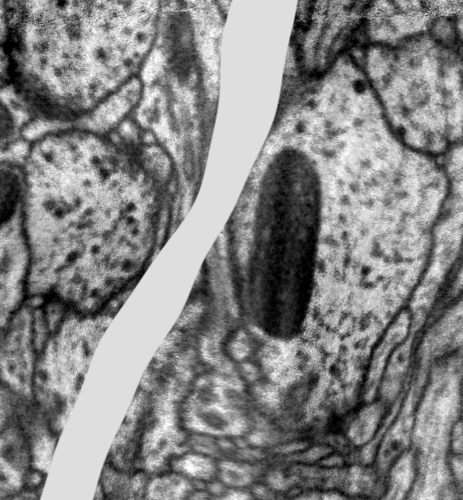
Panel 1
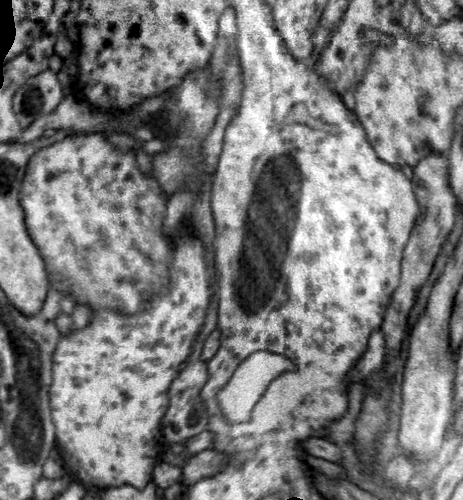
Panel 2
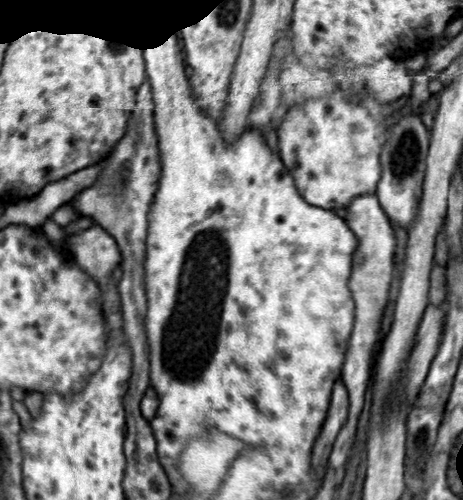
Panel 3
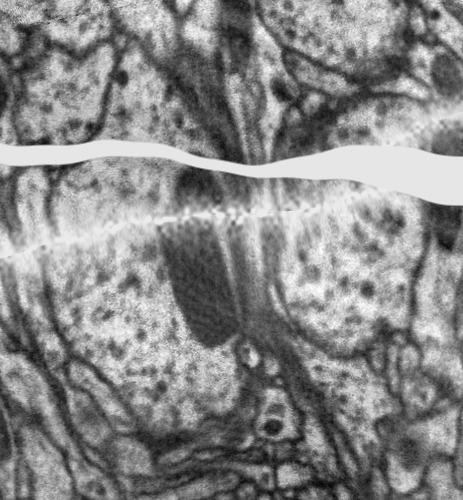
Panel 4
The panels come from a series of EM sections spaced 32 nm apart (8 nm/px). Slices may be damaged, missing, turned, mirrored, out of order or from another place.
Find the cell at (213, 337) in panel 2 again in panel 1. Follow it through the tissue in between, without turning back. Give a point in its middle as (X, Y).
(241, 347)

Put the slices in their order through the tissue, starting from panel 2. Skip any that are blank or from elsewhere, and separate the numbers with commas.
2, 3, 1, 4

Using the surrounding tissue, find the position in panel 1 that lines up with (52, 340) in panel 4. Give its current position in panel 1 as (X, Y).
(422, 293)

